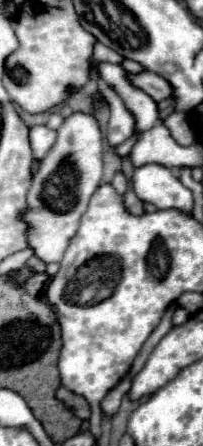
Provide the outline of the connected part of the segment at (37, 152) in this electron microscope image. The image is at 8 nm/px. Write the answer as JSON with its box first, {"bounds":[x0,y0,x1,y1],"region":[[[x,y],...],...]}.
{"bounds":[29,125,57,161],"region":[[[35,125],[35,127],[29,129],[31,149],[33,149],[33,157],[37,161],[41,161],[49,153],[49,149],[55,143],[55,135],[57,135],[57,131],[53,131],[53,129],[45,127],[45,125]]]}

